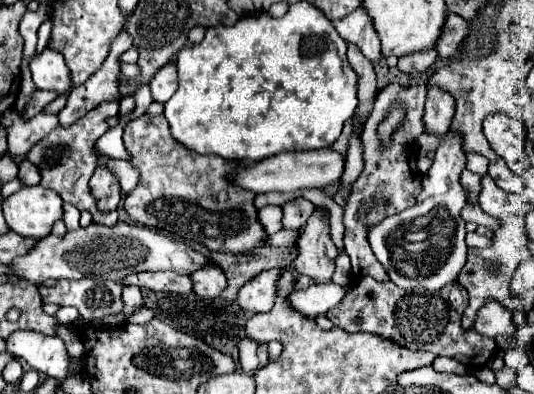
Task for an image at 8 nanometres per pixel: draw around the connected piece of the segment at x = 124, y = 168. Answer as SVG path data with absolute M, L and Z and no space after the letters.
M103 101L99 107L89 111L85 117L81 117L77 123L73 123L69 129L55 127L45 139L35 143L31 151L27 153L27 159L41 167L41 185L47 189L53 189L63 201L73 203L77 209L93 209L95 201L89 193L89 177L93 175L97 165L105 165L119 181L121 193L133 191L133 187L139 181L139 173L135 167L131 167L129 161L117 161L117 159L105 159L103 155L95 153L95 141L109 129L105 119L119 113L119 101Z

